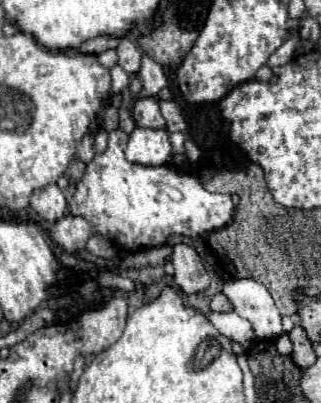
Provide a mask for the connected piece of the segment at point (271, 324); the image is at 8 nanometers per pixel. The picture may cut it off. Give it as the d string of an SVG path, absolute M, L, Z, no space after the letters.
M229 280L223 294L233 304L233 310L251 322L257 338L275 338L283 332L281 314L269 290L255 280Z

